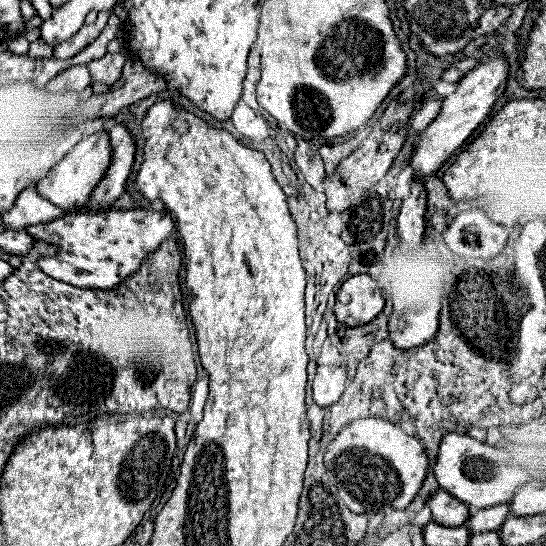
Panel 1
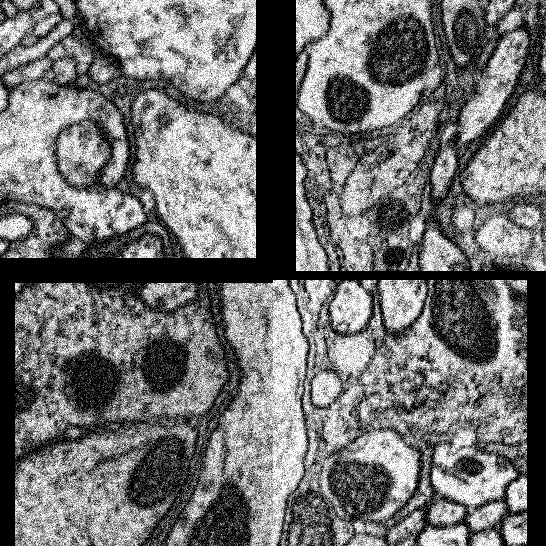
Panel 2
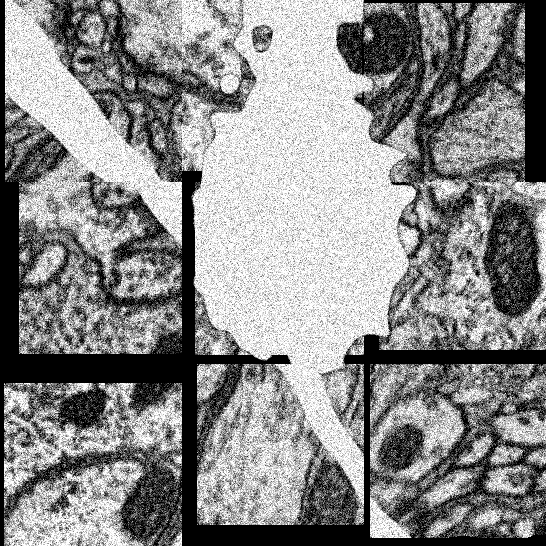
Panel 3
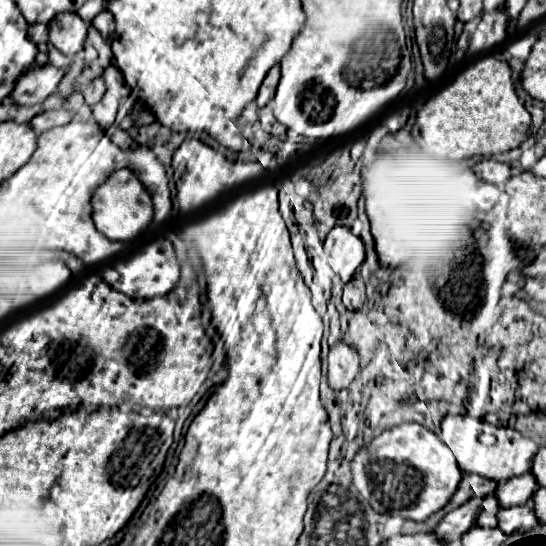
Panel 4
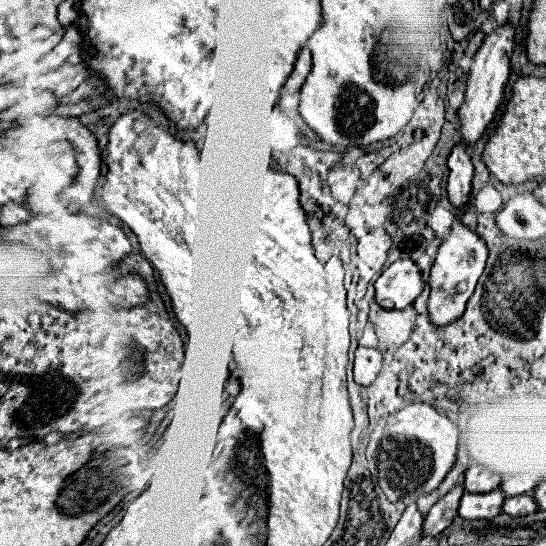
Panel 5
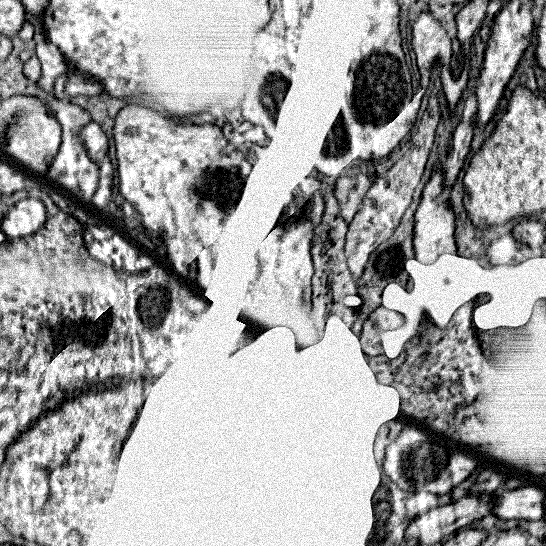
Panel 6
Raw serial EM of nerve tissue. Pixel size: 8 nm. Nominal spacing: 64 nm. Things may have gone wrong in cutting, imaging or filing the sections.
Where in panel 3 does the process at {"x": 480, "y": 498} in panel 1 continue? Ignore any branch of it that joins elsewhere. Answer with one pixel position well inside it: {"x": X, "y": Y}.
{"x": 533, "y": 428}

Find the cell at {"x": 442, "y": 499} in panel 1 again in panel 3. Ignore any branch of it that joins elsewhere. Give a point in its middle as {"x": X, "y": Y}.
{"x": 506, "y": 454}

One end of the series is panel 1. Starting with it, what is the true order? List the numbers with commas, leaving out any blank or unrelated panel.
1, 5, 2, 4, 6, 3

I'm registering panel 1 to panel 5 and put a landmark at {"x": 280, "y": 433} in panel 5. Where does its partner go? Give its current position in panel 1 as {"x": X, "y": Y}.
{"x": 240, "y": 448}

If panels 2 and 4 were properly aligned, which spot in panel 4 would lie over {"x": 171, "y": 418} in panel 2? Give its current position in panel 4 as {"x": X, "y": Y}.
{"x": 145, "y": 407}

